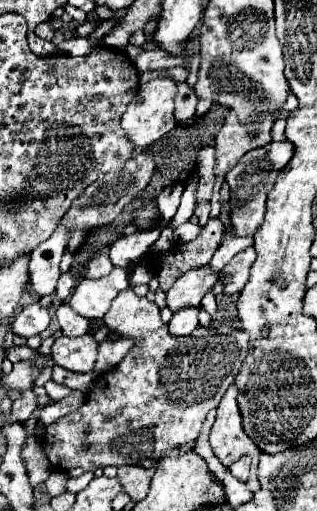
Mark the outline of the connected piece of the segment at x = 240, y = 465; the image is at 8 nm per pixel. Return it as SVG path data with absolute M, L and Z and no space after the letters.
M242 456L242 460L236 460L236 462L230 466L230 472L232 472L238 480L246 482L246 480L248 480L248 470L250 470L250 464L252 464L250 456Z

